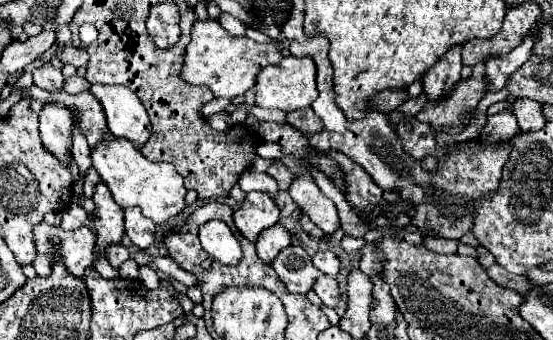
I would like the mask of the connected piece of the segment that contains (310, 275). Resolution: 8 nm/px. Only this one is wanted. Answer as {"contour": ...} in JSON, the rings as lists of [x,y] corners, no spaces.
{"contour":[[[290,245],[282,249],[272,265],[290,293],[308,293],[316,277],[322,275],[312,265],[312,257],[300,245]]]}

